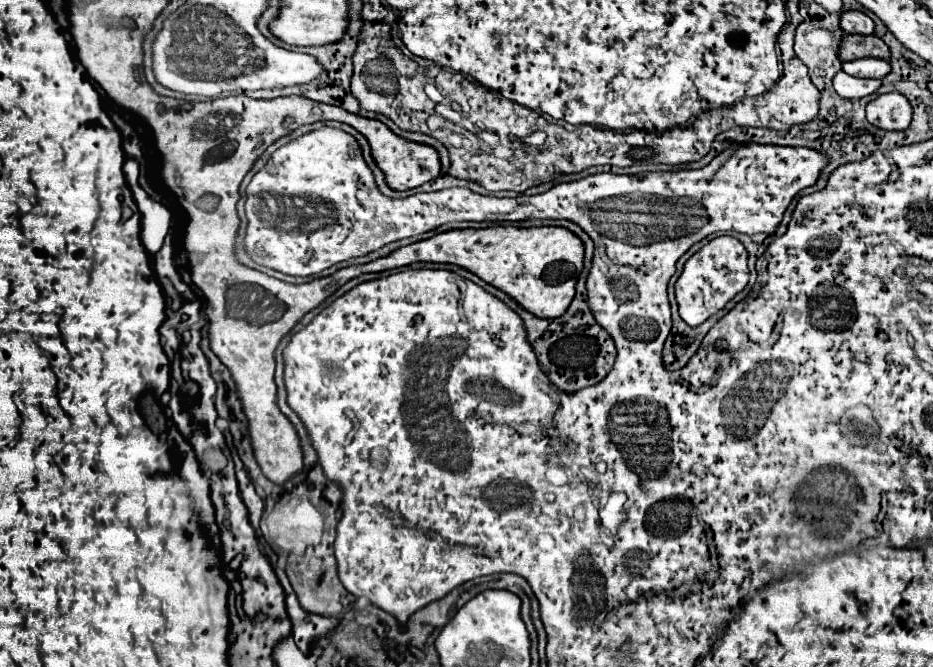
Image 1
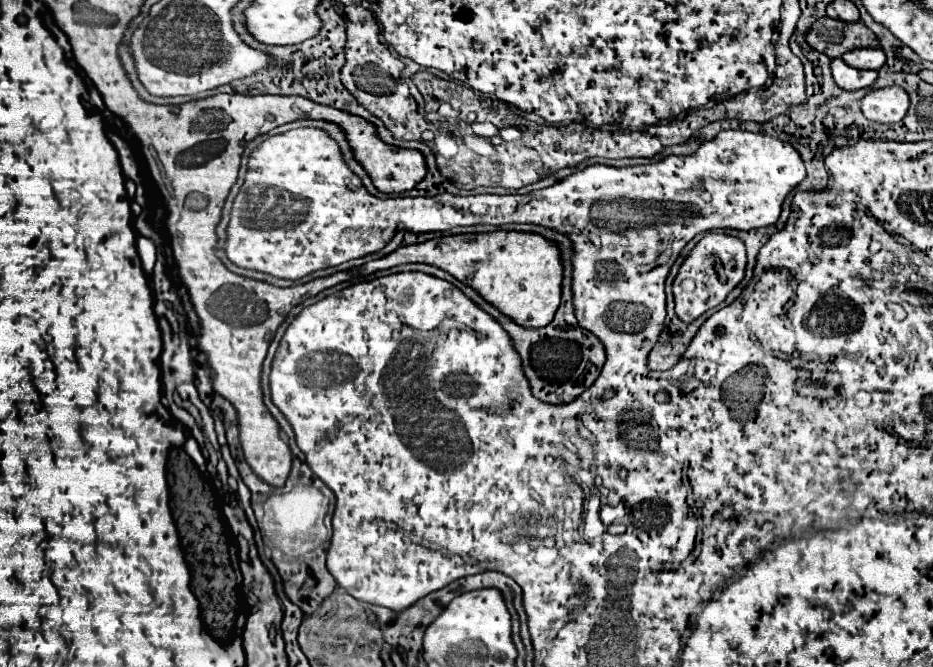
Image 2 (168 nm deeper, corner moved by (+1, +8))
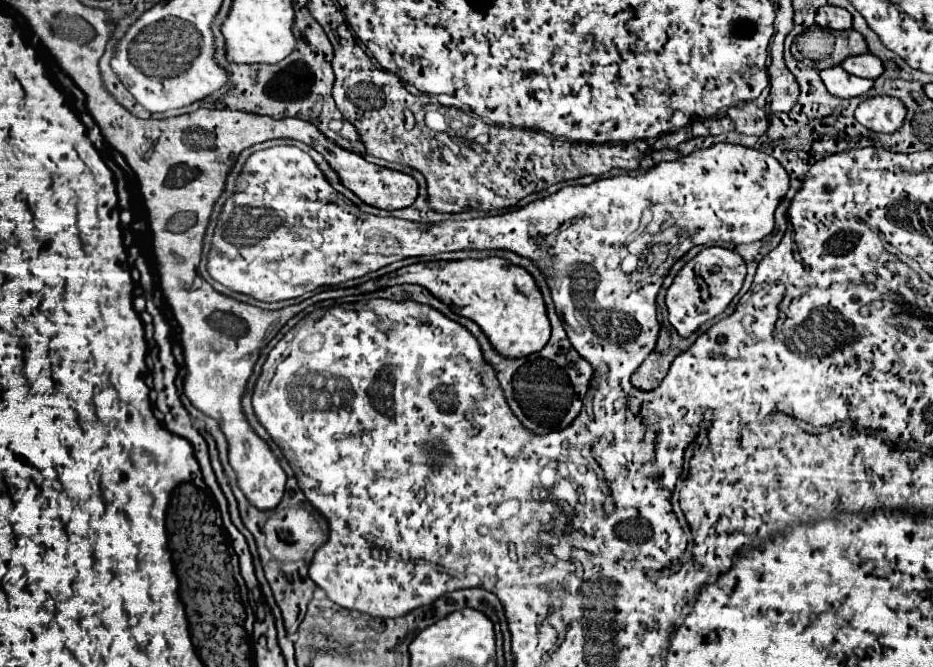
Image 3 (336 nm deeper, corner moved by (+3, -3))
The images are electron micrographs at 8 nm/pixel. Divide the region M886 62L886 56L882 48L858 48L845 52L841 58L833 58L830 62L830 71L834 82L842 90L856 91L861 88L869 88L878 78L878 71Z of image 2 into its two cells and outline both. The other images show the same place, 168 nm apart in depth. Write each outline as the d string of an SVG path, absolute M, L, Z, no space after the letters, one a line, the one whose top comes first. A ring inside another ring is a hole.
M858 48L845 52L842 60L858 70L881 70L886 62L882 48Z
M842 57L831 59L830 71L837 86L847 91L869 88L878 78L877 70L858 70L851 68L842 60Z

